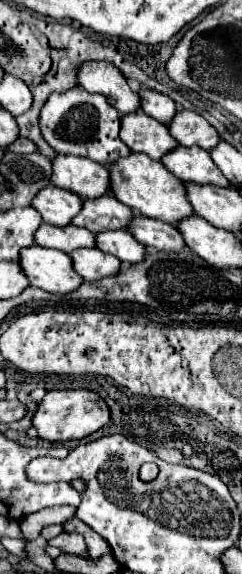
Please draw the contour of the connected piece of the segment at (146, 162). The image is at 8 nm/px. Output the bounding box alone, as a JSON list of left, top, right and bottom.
[109,153,193,225]

